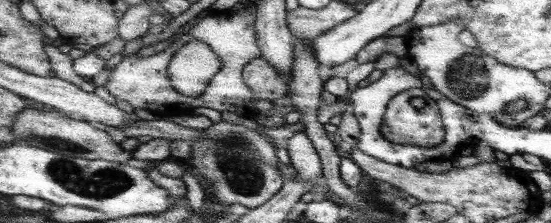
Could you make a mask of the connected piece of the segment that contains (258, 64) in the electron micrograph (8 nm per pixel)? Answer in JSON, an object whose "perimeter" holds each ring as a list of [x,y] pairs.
{"perimeter":[[[264,58],[253,59],[244,66],[242,79],[257,100],[273,102],[287,95],[287,79]]]}

